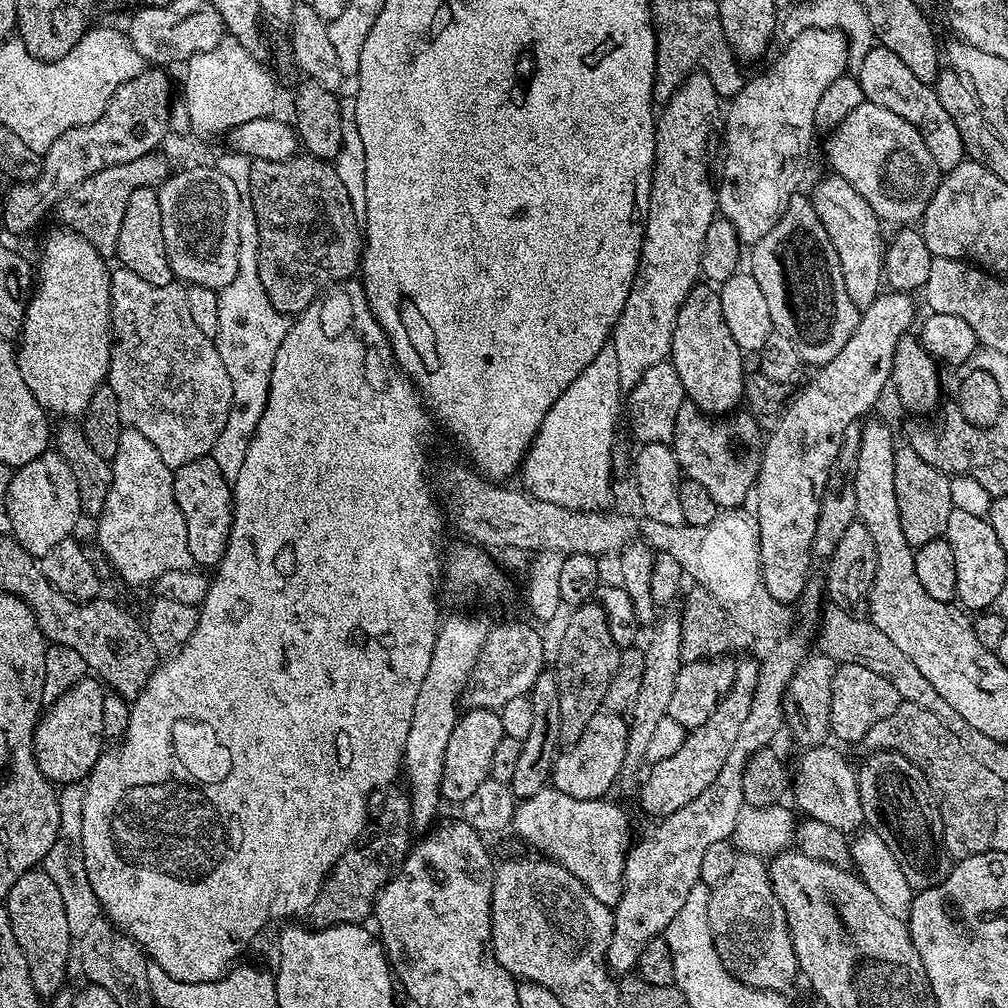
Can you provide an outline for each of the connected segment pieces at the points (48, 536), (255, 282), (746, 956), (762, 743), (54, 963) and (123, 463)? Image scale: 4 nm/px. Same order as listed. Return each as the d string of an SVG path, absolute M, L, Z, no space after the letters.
M49 450L42 453L34 462L26 462L26 466L15 469L12 472L12 481L8 484L8 517L12 527L11 535L22 547L37 558L45 556L58 542L69 539L76 528L76 523L82 520L80 511L80 495L78 494L78 484L74 482L74 474L70 474L70 466L66 466L60 453Z
M247 197L241 199L238 238L238 274L219 291L218 334L214 338L216 349L222 358L222 366L226 366L226 374L230 374L232 405L226 418L226 426L210 454L229 482L238 478L238 470L242 470L242 461L246 459L246 450L250 446L252 435L266 410L274 358L290 327L289 317L279 312L267 298L258 274L257 250L260 248L260 239L257 216Z
M737 855L734 870L709 891L708 921L712 941L726 970L746 986L759 988L761 992L783 993L784 987L798 976L784 907L772 888L768 864L759 855Z
M789 634L773 643L772 648L765 654L764 660L759 661L760 673L758 682L754 686L754 698L750 702L750 714L746 714L746 722L742 722L742 730L738 730L738 739L734 742L734 747L730 749L730 754L726 762L722 765L722 770L718 770L718 778L694 798L682 810L674 814L663 817L660 824L652 832L652 840L644 840L641 844L633 843L628 849L628 858L624 861L624 889L622 898L616 903L612 913L612 937L608 947L608 970L613 977L623 978L635 969L638 962L638 954L642 954L642 946L650 942L650 938L663 936L664 931L674 922L674 914L682 910L682 902L690 898L690 890L700 883L700 871L702 870L702 857L706 854L706 849L714 842L728 840L735 833L738 814L746 807L743 798L743 771L746 770L748 759L763 748L769 747L771 741L776 736L776 731L781 731L784 719L784 691L794 678L794 670L804 661L806 649L802 641L796 634Z
M43 870L20 873L18 882L10 886L10 894L6 901L8 921L12 927L14 938L18 942L18 950L22 950L22 958L26 958L26 970L30 970L30 982L41 1001L47 1002L57 996L65 987L64 979L68 976L68 955L73 955L74 938L70 934L70 926L66 923L66 910L62 907L62 894L58 894L58 886L50 879L50 874Z
M125 427L118 438L116 457L110 461L112 466L112 485L110 494L106 494L104 509L100 511L96 524L96 540L104 551L112 568L128 584L148 584L160 579L162 574L170 570L186 570L193 567L190 554L190 542L186 542L186 518L182 518L182 510L178 510L178 502L174 498L174 472L162 462L158 450L138 430Z

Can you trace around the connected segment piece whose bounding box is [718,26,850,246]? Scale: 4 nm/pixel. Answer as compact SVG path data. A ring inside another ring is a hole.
M825 26L822 29L806 29L797 33L795 37L787 41L788 49L765 70L761 76L756 76L747 81L739 94L731 97L728 108L728 121L724 124L724 148L728 153L724 156L724 177L721 178L720 184L718 180L718 212L723 219L728 220L737 232L737 238L741 245L751 246L758 243L762 238L766 238L766 234L770 234L770 230L780 221L780 216L784 213L784 208L790 202L790 198L797 195L801 191L800 183L804 180L804 171L808 168L808 155L812 152L812 131L817 131L816 111L818 110L818 102L822 102L822 94L826 88L830 86L830 82L834 82L834 78L845 75L846 69L849 67L848 55L849 39L842 31L835 31Z

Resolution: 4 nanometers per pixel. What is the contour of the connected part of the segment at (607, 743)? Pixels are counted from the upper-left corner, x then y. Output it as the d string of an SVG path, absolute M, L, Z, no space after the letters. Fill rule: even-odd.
M601 710L594 714L594 718L590 718L590 726L586 726L586 730L582 734L582 738L578 738L578 742L567 745L557 755L552 762L552 773L550 775L551 787L556 788L562 794L570 794L570 798L582 798L583 800L599 800L609 795L612 784L619 781L620 771L622 770L622 762L626 758L626 746L628 745L628 720L619 712L609 712Z

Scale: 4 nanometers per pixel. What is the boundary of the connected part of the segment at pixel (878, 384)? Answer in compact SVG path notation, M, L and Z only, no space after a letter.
M881 291L880 296L861 311L858 326L854 334L850 334L850 342L846 342L846 346L842 346L842 350L838 350L838 354L834 354L830 362L823 364L817 371L820 373L797 396L795 393L794 399L775 421L776 429L769 436L767 433L760 457L760 473L754 489L754 511L760 531L762 582L766 582L766 590L770 590L770 596L778 598L778 602L795 605L795 600L799 601L803 597L804 590L810 583L808 567L814 561L814 530L818 530L820 507L824 493L830 487L828 475L832 468L834 472L837 467L846 430L852 424L863 421L869 415L867 412L879 402L884 387L889 387L895 351L900 340L909 335L908 327L916 316L916 304L912 300L915 299L906 292Z

